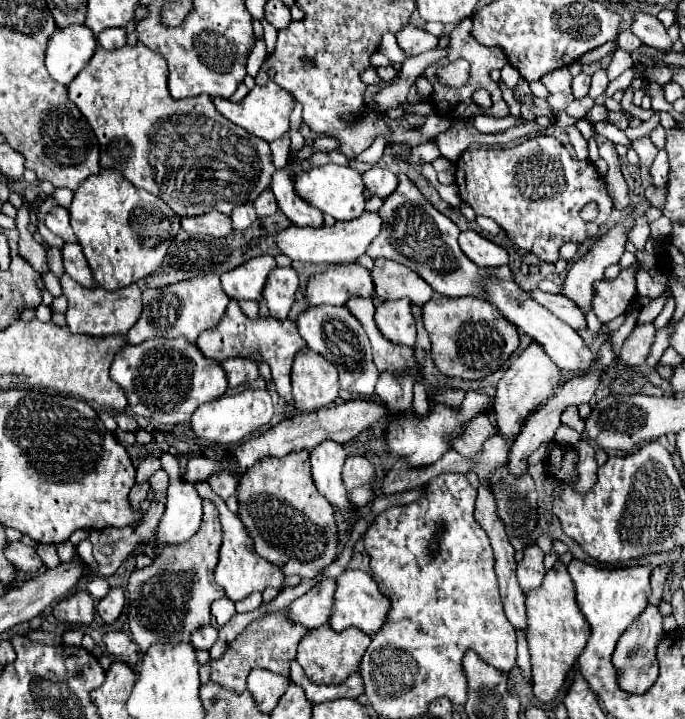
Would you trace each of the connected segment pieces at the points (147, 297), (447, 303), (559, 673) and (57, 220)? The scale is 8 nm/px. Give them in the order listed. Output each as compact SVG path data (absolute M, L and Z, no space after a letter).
M204 275L204 277L180 281L180 283L164 287L164 289L148 289L142 293L144 309L142 309L140 319L128 331L128 341L132 345L138 345L138 343L142 343L146 339L154 339L154 337L174 339L174 337L184 335L194 343L202 331L218 325L220 317L226 311L228 301L230 301L228 295L222 291L222 287L218 283L218 275Z
M436 295L422 307L422 321L432 341L432 361L448 377L484 379L496 373L518 349L518 329L506 323L486 299Z
M558 561L546 573L538 589L532 589L526 593L526 617L528 617L526 639L528 639L530 659L532 659L534 695L540 701L548 703L558 697L558 691L564 685L568 671L574 667L578 655L582 653L590 637L590 625L580 615L580 609L574 599L574 585L562 561Z
M52 207L46 213L46 227L56 233L58 237L62 237L66 243L76 243L76 235L70 227L70 217L68 217L68 209L64 207Z

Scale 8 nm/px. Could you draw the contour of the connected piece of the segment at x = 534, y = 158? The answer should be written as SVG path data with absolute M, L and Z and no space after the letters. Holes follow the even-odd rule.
M548 135L546 149L538 139L528 139L516 147L464 151L456 161L454 183L462 201L468 203L476 215L494 219L514 245L544 263L556 263L558 249L566 241L586 241L594 237L612 211L612 201L596 167L590 161L574 159L558 139ZM588 201L596 201L600 207L598 219L592 223L580 219L580 209Z

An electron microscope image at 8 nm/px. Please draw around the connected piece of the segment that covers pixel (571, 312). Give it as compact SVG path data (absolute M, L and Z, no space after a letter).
M540 289L530 291L530 297L536 299L540 305L548 307L558 319L562 319L564 323L568 323L574 331L586 329L586 319L582 309L568 297L564 295L552 295L552 293L542 293Z

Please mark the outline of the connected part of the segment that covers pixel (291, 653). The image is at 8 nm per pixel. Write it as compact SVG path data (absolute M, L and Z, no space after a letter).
M280 609L276 613L266 613L260 619L252 621L232 643L228 643L224 655L220 659L214 659L210 663L212 669L212 681L220 685L222 689L244 693L246 691L246 677L252 669L264 667L274 673L290 675L290 663L296 659L296 647L300 639L308 633L308 627L302 627L300 623L290 621L288 609Z

